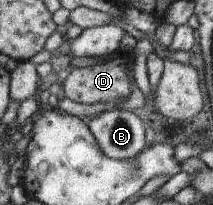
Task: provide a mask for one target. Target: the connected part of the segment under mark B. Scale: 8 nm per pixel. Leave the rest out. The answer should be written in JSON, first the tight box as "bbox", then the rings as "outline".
{"bbox":[86,108,146,162],"outline":[[[106,108],[86,122],[101,152],[111,160],[125,162],[146,146],[143,123],[133,111]]]}

